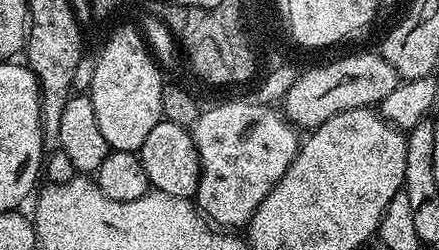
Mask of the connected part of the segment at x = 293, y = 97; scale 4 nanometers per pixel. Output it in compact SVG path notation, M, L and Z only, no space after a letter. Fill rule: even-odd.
M380 53L373 54L349 54L346 58L341 58L338 62L329 62L326 66L313 66L310 70L302 69L290 90L285 94L283 99L284 117L288 119L294 127L309 126L316 128L323 125L331 116L339 112L347 112L355 108L373 108L380 104L390 92L395 92L399 85L399 79L395 68L387 64L387 60L382 58Z

